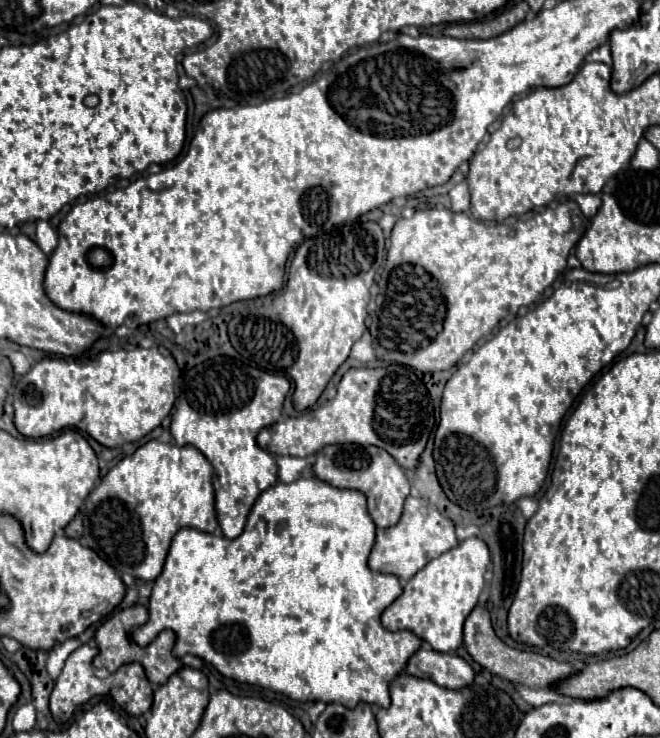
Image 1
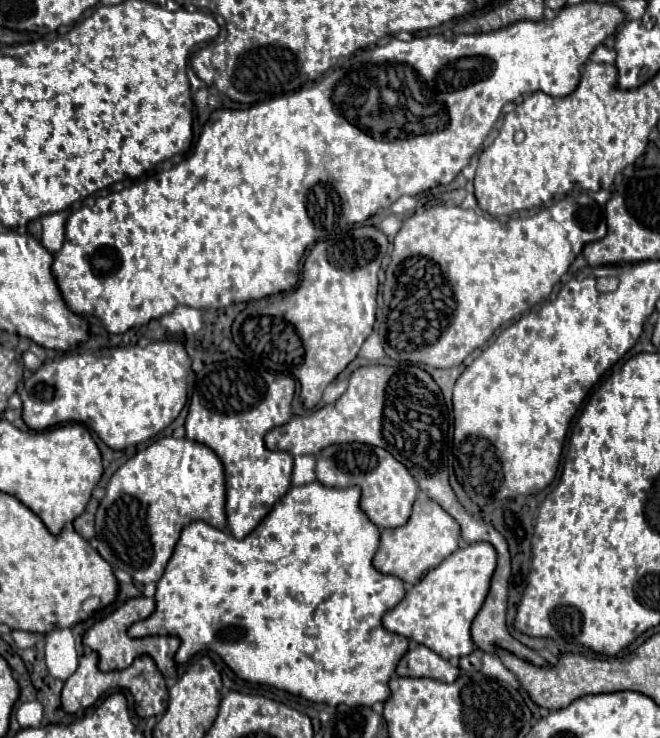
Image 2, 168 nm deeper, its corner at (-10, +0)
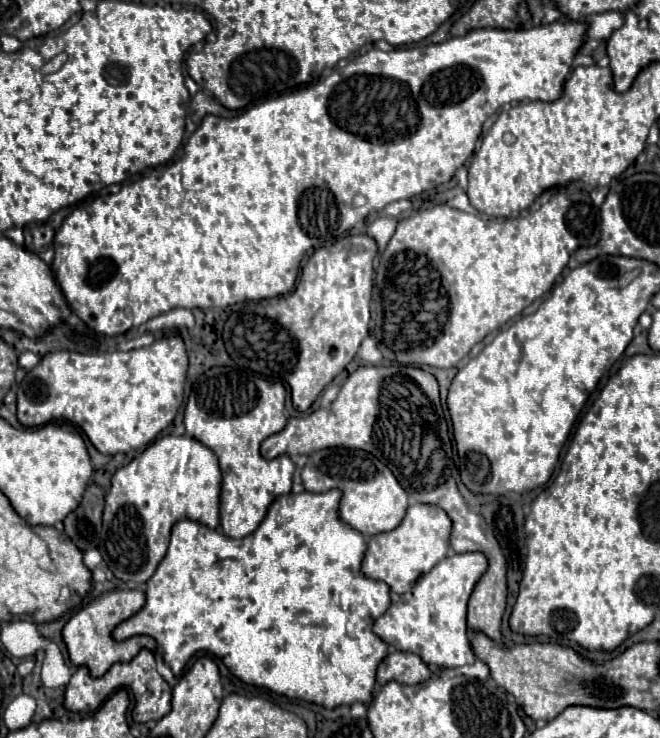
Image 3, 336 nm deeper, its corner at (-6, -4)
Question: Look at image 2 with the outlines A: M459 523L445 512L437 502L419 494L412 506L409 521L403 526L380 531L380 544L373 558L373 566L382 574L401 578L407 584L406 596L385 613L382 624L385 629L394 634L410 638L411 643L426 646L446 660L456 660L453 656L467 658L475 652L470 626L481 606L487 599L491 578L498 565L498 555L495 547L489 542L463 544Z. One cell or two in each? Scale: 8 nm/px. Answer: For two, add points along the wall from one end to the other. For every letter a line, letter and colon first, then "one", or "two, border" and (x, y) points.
A: two, border (462, 545), (434, 567), (430, 568), (417, 583), (409, 586)

